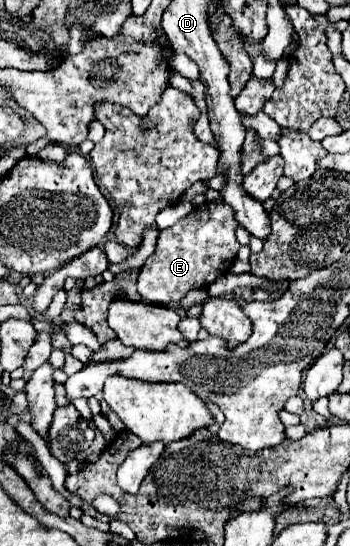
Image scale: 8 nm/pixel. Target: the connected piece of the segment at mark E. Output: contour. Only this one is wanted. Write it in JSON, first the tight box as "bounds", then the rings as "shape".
{"bounds":[136,201,240,305],"shape":[[[206,201],[194,207],[176,225],[162,229],[156,251],[138,271],[136,285],[142,301],[158,305],[174,303],[180,301],[190,289],[206,287],[206,283],[210,285],[218,277],[226,275],[240,249],[240,243],[236,241],[236,227],[238,221],[226,203]]]}

